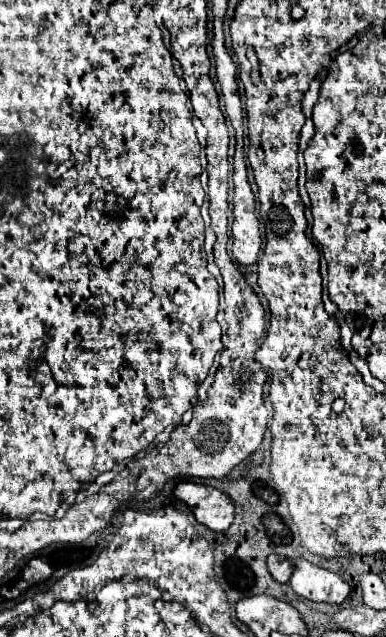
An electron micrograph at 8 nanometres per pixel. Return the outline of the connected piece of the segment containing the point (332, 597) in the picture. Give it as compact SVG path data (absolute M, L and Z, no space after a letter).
M291 559L293 561L293 573L289 577L289 587L309 599L309 601L325 601L333 605L341 605L351 587L335 573L321 569L305 559Z

